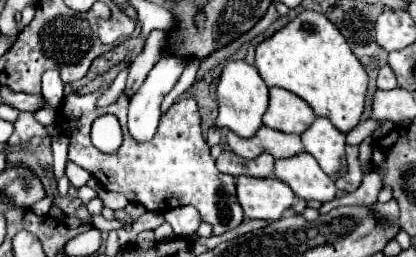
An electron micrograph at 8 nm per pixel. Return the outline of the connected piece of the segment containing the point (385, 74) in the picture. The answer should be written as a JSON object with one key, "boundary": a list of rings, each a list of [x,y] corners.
{"boundary":[[[388,64],[382,66],[380,68],[380,74],[378,74],[378,88],[380,90],[392,90],[396,86],[398,86],[398,82],[396,82],[396,76],[394,76],[392,68]]]}

